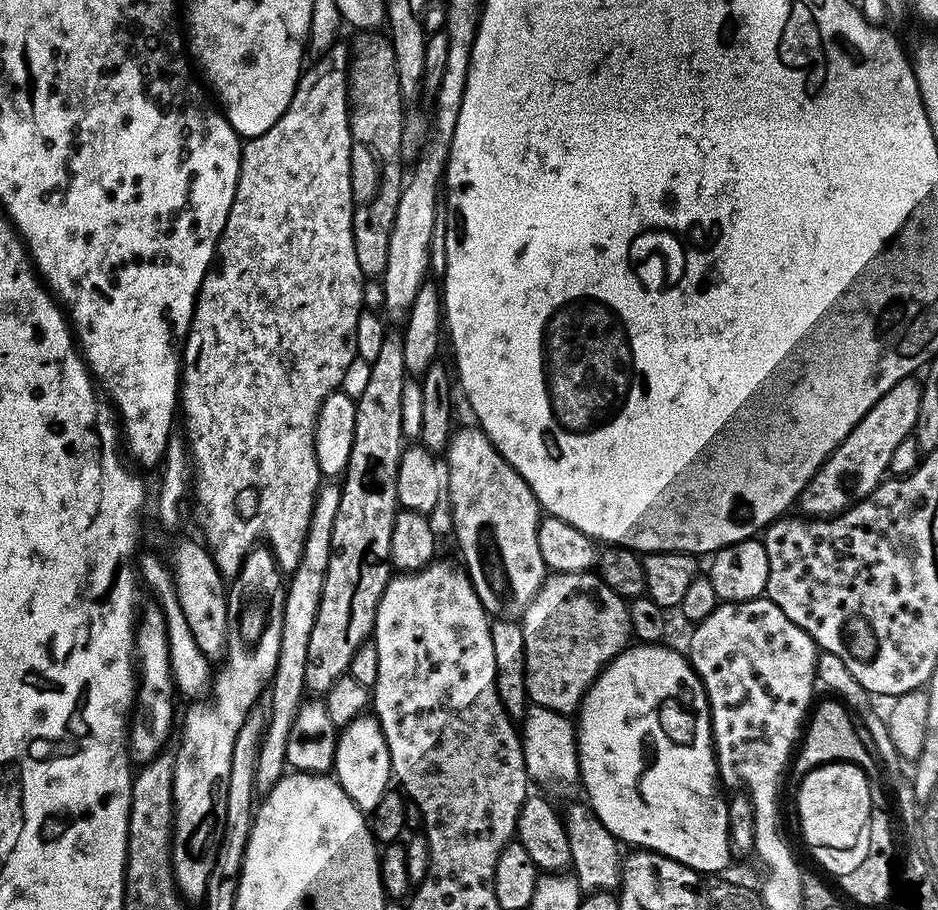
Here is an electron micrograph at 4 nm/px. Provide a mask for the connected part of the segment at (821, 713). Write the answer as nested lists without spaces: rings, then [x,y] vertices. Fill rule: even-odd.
[[[839,699],[824,700],[811,709],[806,720],[806,727],[802,732],[802,739],[798,744],[798,751],[790,764],[791,775],[787,777],[786,784],[789,789],[795,790],[800,786],[800,777],[810,774],[810,770],[820,768],[824,764],[857,764],[858,767],[869,774],[875,773],[878,760],[870,751],[865,737],[856,733],[856,724],[852,721],[849,705]]]

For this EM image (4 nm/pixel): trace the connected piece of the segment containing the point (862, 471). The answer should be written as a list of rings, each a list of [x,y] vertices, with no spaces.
[[[919,379],[900,380],[861,418],[858,426],[846,434],[846,438],[805,486],[800,494],[798,508],[805,517],[827,518],[845,512],[862,498],[866,498],[885,479],[890,457],[893,456],[898,442],[909,439],[915,433],[918,422],[918,402],[922,384]]]

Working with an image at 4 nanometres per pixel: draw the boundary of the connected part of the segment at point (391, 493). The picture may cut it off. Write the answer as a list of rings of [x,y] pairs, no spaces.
[[[389,331],[382,342],[382,350],[379,351],[378,358],[370,363],[367,369],[368,377],[364,380],[364,389],[361,390],[360,396],[355,397],[356,402],[356,417],[354,418],[354,446],[350,450],[350,462],[348,469],[344,471],[342,477],[342,487],[340,490],[340,501],[338,502],[338,518],[334,518],[334,534],[332,535],[332,553],[330,554],[330,564],[326,566],[326,586],[322,586],[322,602],[318,606],[318,618],[314,618],[314,630],[310,633],[310,654],[306,662],[306,682],[305,689],[312,694],[323,694],[330,690],[330,686],[334,686],[334,682],[338,682],[340,676],[345,675],[349,671],[352,659],[355,652],[366,643],[373,635],[376,626],[376,611],[378,610],[378,602],[382,598],[382,594],[386,590],[388,581],[393,575],[394,569],[390,560],[390,534],[394,534],[394,518],[398,511],[396,502],[396,483],[398,482],[398,462],[400,455],[403,454],[406,447],[406,439],[402,430],[402,388],[406,379],[406,371],[403,364],[403,335],[399,331]]]

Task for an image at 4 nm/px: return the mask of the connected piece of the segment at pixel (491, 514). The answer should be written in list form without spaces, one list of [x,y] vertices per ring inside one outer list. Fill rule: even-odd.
[[[478,426],[457,427],[448,441],[447,456],[446,504],[452,507],[456,544],[474,590],[493,617],[523,617],[546,575],[538,550],[542,509],[536,495]]]

